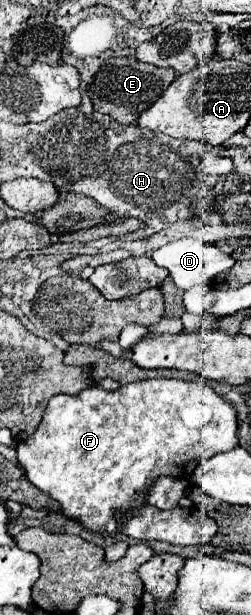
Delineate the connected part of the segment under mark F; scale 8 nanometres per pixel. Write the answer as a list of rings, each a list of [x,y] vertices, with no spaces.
[[[153,378],[119,386],[113,392],[103,388],[87,388],[79,396],[53,396],[43,412],[39,428],[27,440],[17,444],[17,460],[23,466],[29,482],[61,504],[63,516],[107,536],[117,534],[117,510],[127,514],[129,508],[139,508],[145,504],[147,490],[155,478],[191,478],[191,472],[203,460],[215,456],[217,452],[235,448],[235,434],[235,408],[217,396],[213,388],[203,382]]]

